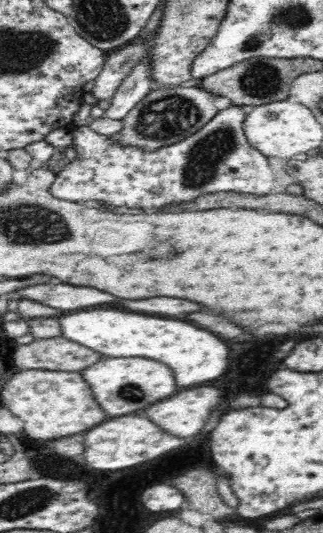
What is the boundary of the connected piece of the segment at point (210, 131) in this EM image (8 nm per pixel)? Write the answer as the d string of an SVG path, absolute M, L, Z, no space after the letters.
M232 104L219 110L195 134L175 144L161 146L157 150L145 150L142 146L125 146L111 136L93 131L89 125L77 126L71 131L75 158L56 174L55 180L49 186L49 193L55 198L69 202L90 205L93 202L103 203L120 211L126 209L127 212L143 213L183 212L183 204L192 203L195 199L216 192L257 196L269 194L275 184L275 173L269 165L269 158L247 140L244 133L246 116L244 105Z

